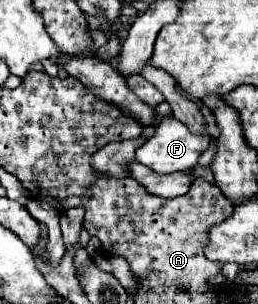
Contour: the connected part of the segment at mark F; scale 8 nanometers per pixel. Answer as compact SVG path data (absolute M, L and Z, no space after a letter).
M166 116L156 126L154 136L136 150L136 160L140 164L160 172L160 174L172 174L172 172L194 168L198 158L200 158L200 154L206 150L208 144L210 144L208 136L196 136L180 120L176 120L174 116Z

